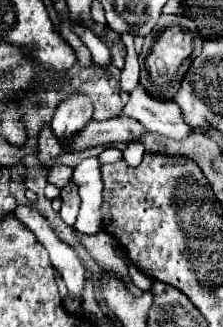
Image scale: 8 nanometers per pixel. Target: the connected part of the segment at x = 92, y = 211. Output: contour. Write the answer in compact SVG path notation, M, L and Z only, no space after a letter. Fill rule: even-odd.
M85 158L73 170L73 182L79 186L79 196L81 196L81 210L73 228L79 234L97 234L103 228L101 226L103 182L97 158Z

